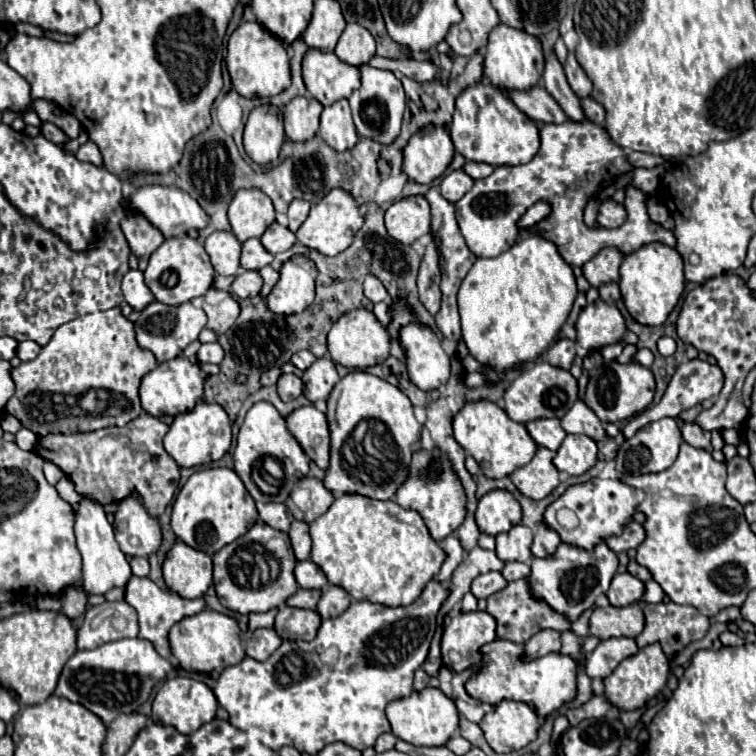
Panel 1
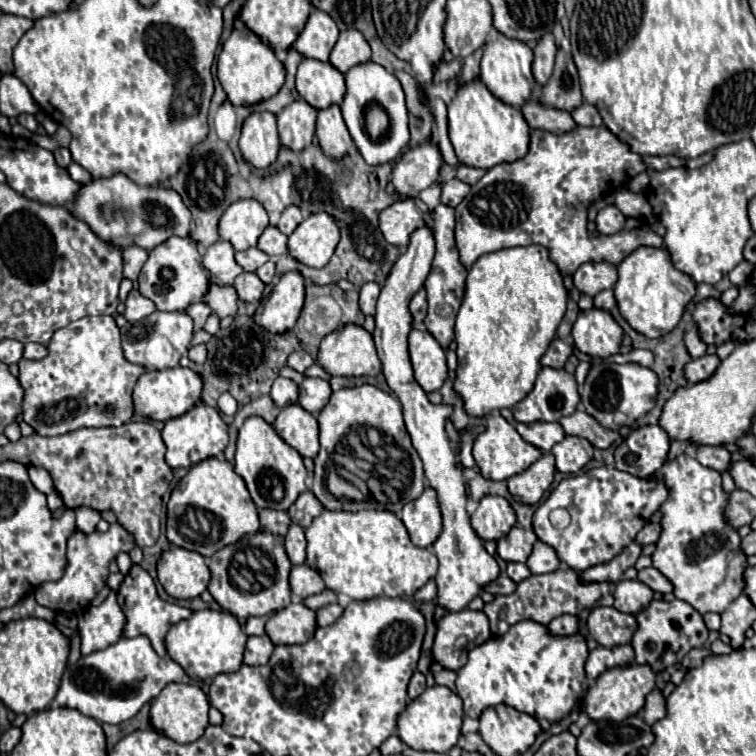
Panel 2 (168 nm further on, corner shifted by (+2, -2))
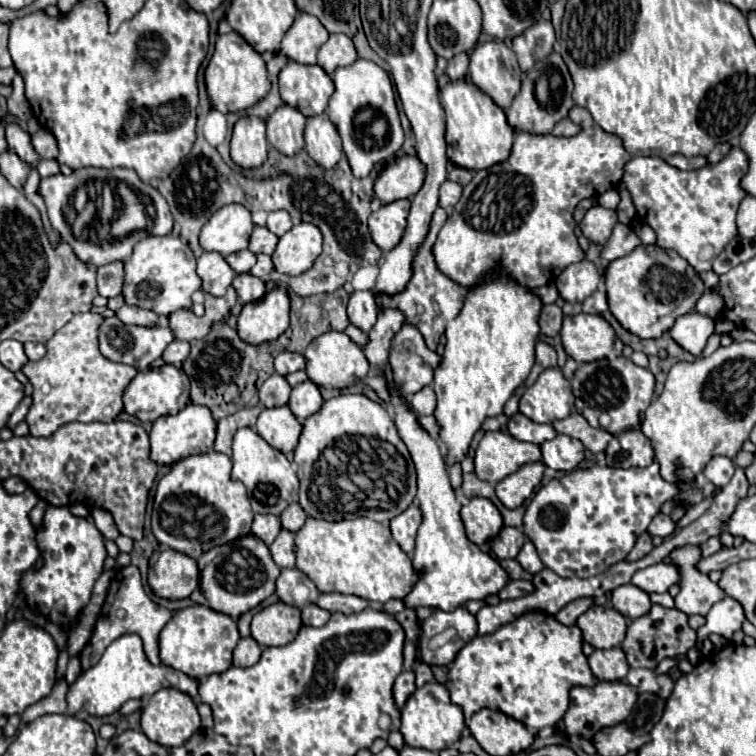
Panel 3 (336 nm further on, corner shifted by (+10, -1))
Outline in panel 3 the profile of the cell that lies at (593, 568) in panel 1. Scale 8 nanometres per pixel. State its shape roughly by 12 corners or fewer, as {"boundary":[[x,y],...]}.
{"boundary":[[649,533],[637,539],[627,561],[637,561],[653,549]]}

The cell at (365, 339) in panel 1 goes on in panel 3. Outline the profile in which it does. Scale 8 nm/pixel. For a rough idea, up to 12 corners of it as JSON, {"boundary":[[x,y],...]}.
{"boundary":[[323,333],[305,351],[315,385],[351,387],[369,363],[345,333]]}

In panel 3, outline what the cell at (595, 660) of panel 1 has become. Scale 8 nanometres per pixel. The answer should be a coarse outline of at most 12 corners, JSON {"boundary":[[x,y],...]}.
{"boundary":[[621,647],[595,649],[589,667],[599,681],[621,681],[629,665]]}

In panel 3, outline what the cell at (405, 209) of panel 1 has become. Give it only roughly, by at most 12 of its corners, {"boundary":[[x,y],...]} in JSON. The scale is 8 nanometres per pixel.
{"boundary":[[407,199],[369,215],[379,249],[399,245],[407,225]]}

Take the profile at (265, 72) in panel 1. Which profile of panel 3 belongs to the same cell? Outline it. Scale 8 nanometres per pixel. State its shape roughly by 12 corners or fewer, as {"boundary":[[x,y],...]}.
{"boundary":[[219,35],[203,77],[211,105],[243,111],[269,93],[265,61]]}

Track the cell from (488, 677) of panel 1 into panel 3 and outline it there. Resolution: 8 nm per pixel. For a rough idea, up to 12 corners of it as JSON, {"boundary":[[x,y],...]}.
{"boundary":[[529,611],[477,635],[445,685],[465,721],[537,733],[599,683],[577,625]]}

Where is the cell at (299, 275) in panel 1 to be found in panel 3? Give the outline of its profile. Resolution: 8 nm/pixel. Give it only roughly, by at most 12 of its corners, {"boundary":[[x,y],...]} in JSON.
{"boundary":[[287,291],[243,305],[237,333],[261,345],[289,327]]}

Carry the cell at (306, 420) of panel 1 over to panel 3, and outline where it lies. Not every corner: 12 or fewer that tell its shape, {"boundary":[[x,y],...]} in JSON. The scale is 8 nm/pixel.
{"boundary":[[287,405],[263,409],[255,429],[281,453],[293,451],[301,423]]}

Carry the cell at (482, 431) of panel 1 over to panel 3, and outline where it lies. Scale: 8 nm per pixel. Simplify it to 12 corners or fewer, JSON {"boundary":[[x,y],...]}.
{"boundary":[[487,431],[475,475],[495,485],[541,461],[539,445]]}

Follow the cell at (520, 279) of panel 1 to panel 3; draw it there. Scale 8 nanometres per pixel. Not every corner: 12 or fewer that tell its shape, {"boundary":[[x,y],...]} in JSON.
{"boundary":[[469,291],[433,379],[447,467],[533,367],[539,297]]}

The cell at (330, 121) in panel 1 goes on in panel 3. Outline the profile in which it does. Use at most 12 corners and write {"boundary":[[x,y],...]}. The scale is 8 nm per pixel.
{"boundary":[[321,113],[307,119],[305,149],[319,167],[335,167],[341,137]]}

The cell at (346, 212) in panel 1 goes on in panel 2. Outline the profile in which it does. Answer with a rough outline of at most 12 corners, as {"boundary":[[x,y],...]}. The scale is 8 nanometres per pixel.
{"boundary":[[327,212],[305,218],[289,236],[289,254],[323,268],[341,240]]}

